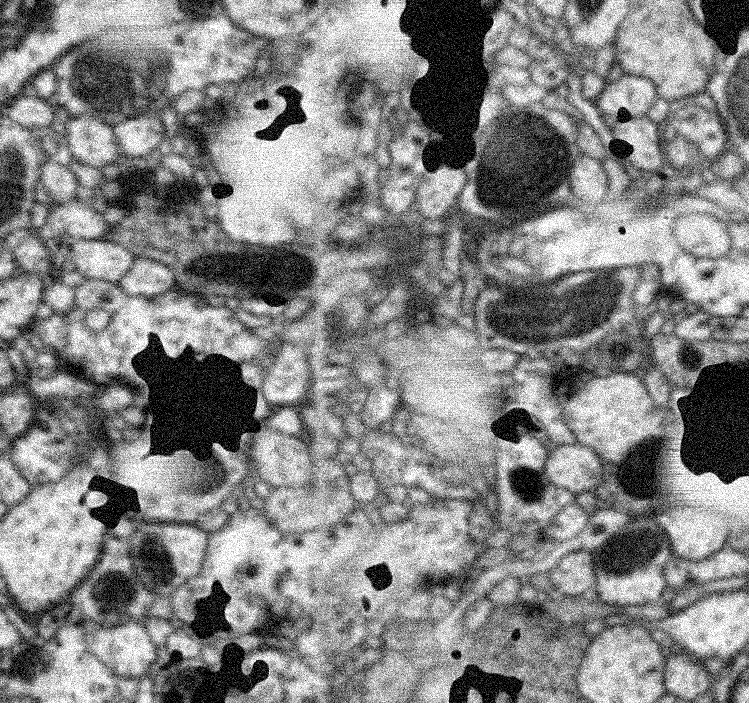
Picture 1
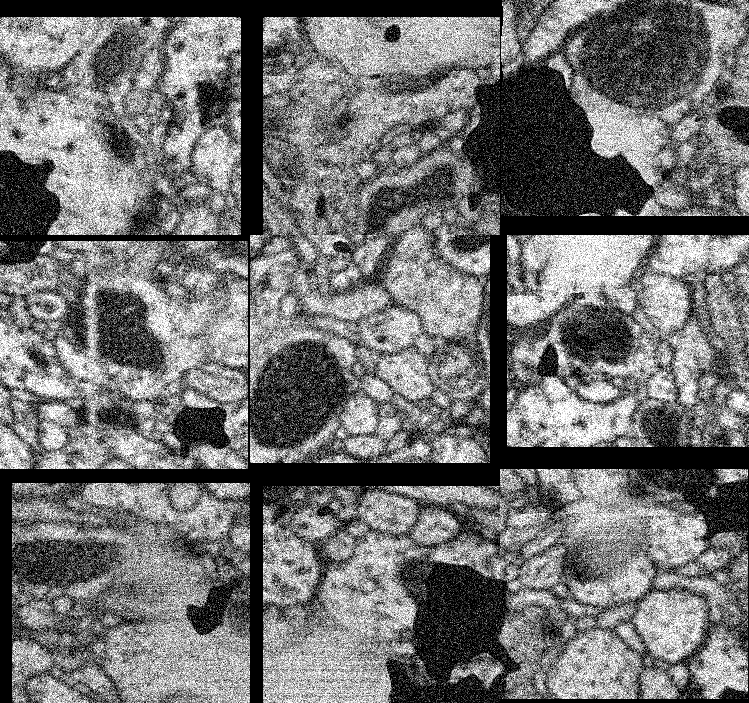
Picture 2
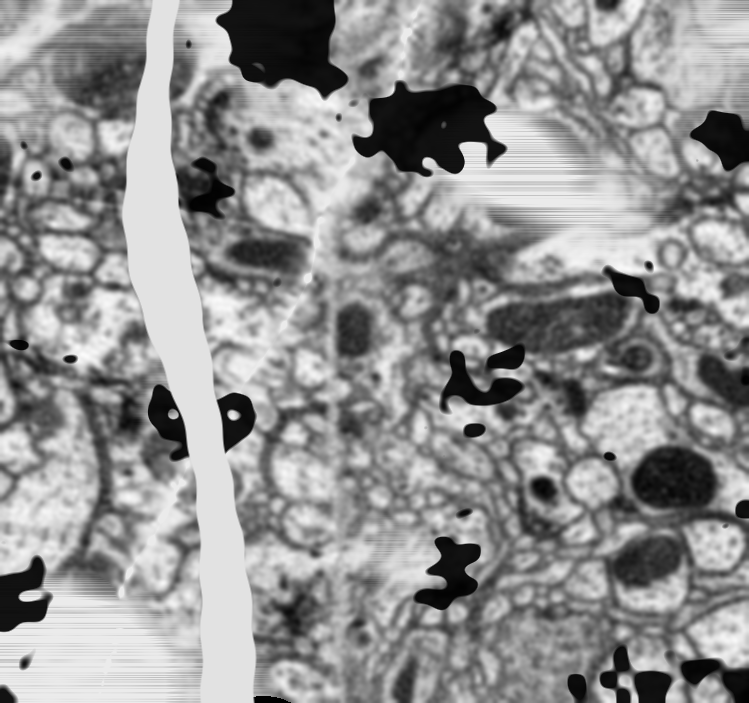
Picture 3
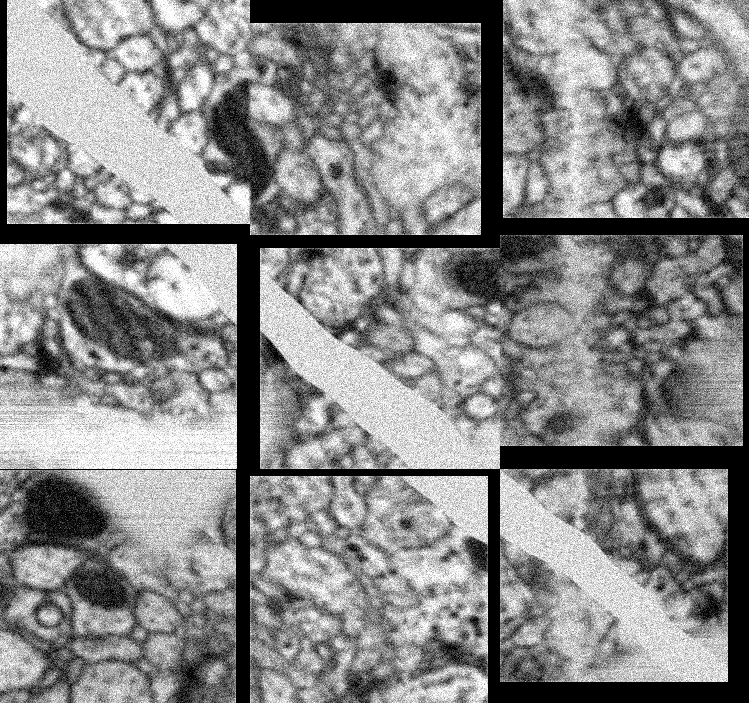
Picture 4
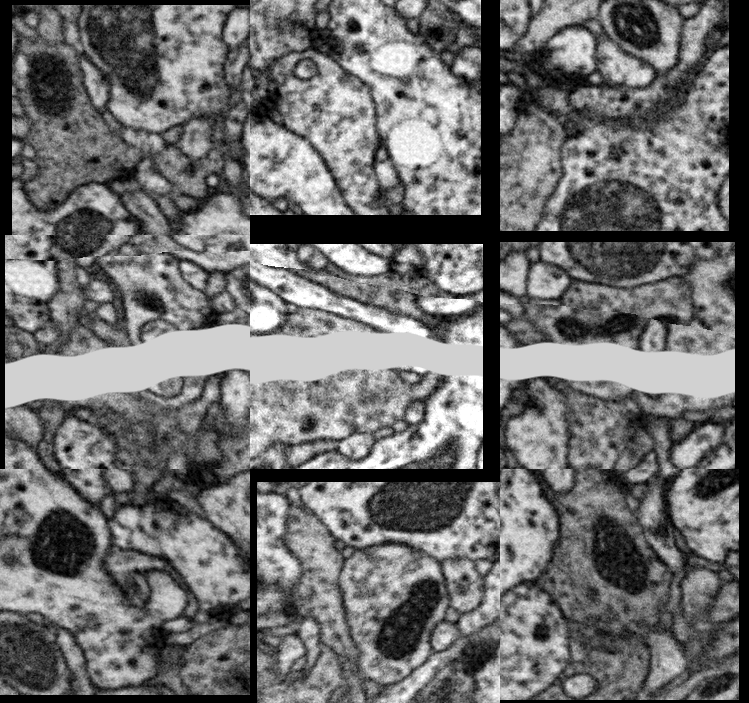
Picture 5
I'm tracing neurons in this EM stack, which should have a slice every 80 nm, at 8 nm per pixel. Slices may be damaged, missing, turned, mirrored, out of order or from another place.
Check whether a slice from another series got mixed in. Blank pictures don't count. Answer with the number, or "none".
5

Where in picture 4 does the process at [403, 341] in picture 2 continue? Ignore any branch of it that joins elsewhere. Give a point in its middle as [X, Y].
[137, 53]

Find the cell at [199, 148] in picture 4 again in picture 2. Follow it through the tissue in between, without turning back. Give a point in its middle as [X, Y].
[358, 416]

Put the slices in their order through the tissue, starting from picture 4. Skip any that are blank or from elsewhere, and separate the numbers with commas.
4, 1, 3, 2

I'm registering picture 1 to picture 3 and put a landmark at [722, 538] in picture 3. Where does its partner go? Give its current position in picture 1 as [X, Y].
[705, 529]

